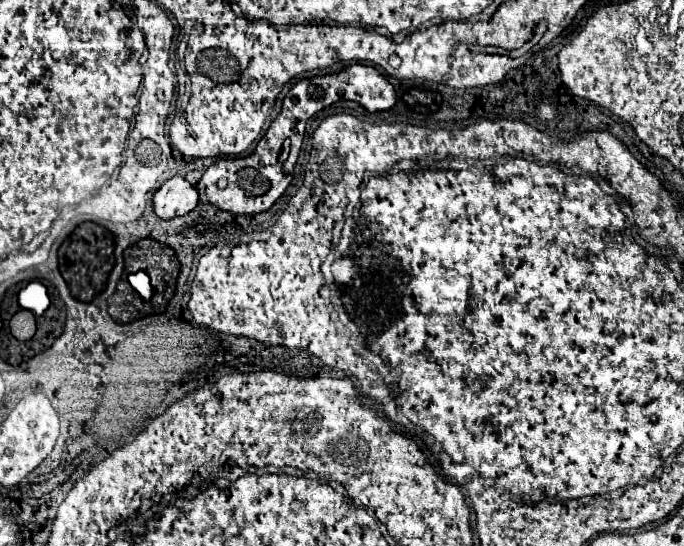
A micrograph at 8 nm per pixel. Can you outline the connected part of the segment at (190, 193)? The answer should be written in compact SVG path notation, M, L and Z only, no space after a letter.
M181 176L169 178L153 196L155 214L163 220L183 216L197 206L197 190Z

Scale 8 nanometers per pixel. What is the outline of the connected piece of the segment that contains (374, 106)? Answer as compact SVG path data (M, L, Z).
M363 64L347 66L347 68L343 68L341 72L335 72L335 74L303 78L289 90L285 100L295 100L297 98L297 106L301 102L301 106L323 106L325 108L325 106L331 106L333 102L337 102L341 96L345 100L359 102L369 112L389 110L395 104L395 88L391 86L391 82L377 68L363 66Z

